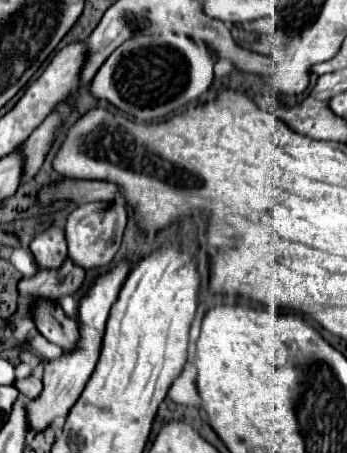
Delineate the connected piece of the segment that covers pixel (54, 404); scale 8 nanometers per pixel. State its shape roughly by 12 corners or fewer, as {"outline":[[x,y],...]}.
{"outline":[[130,263],[96,279],[80,301],[78,349],[44,365],[26,403],[28,429],[66,417],[90,379]]}

